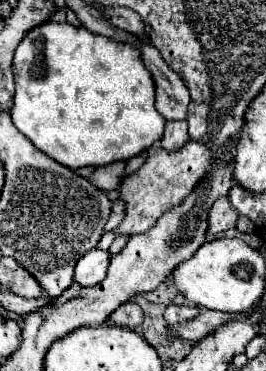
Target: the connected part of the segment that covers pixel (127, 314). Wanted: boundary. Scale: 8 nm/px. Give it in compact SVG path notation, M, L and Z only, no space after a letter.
M127 301L127 303L123 303L119 309L115 309L109 319L111 319L111 323L115 323L115 325L119 323L119 325L123 325L123 327L137 327L137 325L143 323L143 311L141 311L141 307L139 307L137 303Z

